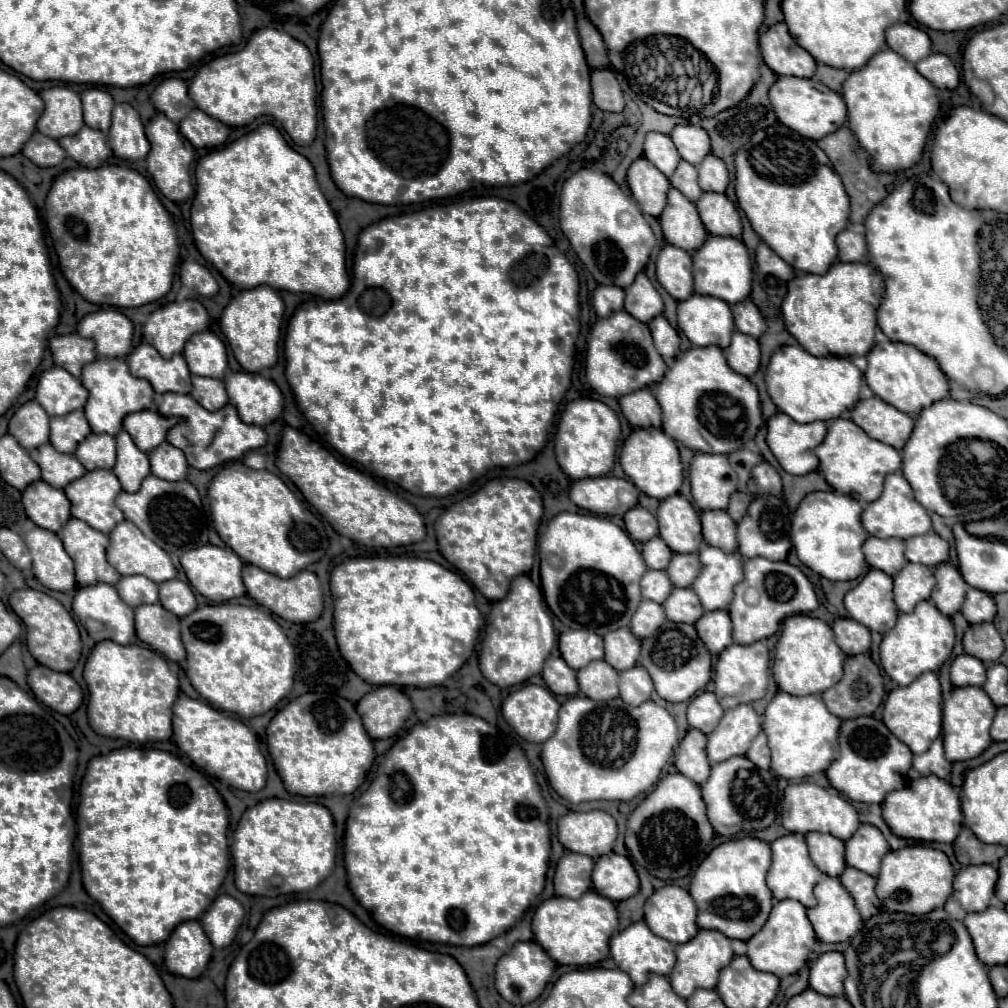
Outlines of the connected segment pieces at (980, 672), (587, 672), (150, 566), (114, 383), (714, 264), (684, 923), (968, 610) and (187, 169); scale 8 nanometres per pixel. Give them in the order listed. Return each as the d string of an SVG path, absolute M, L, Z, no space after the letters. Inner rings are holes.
M960 654L950 666L954 686L982 686L986 682L986 666L970 654Z
M604 660L590 662L578 670L578 684L582 694L600 702L618 696L618 672Z
M130 520L120 522L120 524L110 532L108 562L110 562L122 576L142 574L142 576L150 578L150 580L156 582L156 584L176 578L176 568L174 568L170 556L168 556L154 540L150 540L148 536L144 536L144 534L140 532L140 528L134 526Z
M98 358L86 364L82 372L82 384L90 392L84 412L92 426L92 432L104 432L116 436L122 430L122 420L126 414L154 406L154 388L150 386L150 382L134 378L128 370L128 364L118 358Z
M708 236L706 242L694 252L694 290L698 294L710 294L722 298L728 304L742 302L752 290L752 264L748 250L738 238Z
M676 884L658 888L646 900L644 920L656 936L674 944L688 942L698 932L694 900L684 888Z
M970 588L960 612L964 614L964 618L970 624L982 624L982 622L992 622L998 608L996 608L996 602L990 594L986 594L978 588Z
M158 112L146 126L146 138L152 144L152 150L146 158L146 170L154 184L168 200L180 202L193 194L192 167L194 163L194 148L184 144L184 138L178 130L176 122L170 122L162 112Z

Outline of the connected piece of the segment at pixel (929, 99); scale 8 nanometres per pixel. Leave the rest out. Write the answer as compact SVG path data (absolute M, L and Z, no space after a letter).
M886 48L870 58L864 68L854 70L848 76L842 96L846 102L850 128L858 136L860 146L870 154L874 170L896 172L920 162L940 104L934 84L928 82L912 62Z

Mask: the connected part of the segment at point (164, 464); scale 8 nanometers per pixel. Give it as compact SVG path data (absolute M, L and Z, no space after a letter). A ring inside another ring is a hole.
M162 442L160 446L156 446L148 454L148 458L150 458L152 474L156 474L158 478L166 478L170 482L186 478L186 472L188 472L186 456L170 442Z

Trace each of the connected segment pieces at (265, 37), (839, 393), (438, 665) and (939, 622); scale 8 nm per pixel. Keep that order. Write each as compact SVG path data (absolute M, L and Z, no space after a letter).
M260 28L252 34L240 52L224 54L204 64L190 82L190 98L196 102L196 106L202 112L210 114L212 118L218 118L220 122L226 122L226 126L246 126L254 122L258 116L266 114L266 116L274 116L290 134L290 138L300 146L312 144L316 136L314 58L302 42L298 42L284 30Z
M802 346L778 348L766 368L766 386L772 402L796 422L826 422L838 418L858 402L862 382L862 372L848 358L812 356Z
M356 556L350 558L342 564L338 564L332 570L332 578L330 578L330 590L332 590L333 600L333 629L336 632L336 643L340 648L340 654L346 658L346 662L350 664L350 668L368 684L392 684L392 686L418 686L418 688L428 688L428 686L438 686L442 684L450 674L454 674L474 652L474 644L482 626L482 616L476 608L474 602L474 592L472 588L466 584L464 578L460 578L456 572L432 562L432 560L424 560L424 558L408 558L408 556Z
M930 600L916 606L912 614L898 614L894 630L890 630L880 644L880 662L886 674L900 686L908 686L922 672L938 672L940 666L950 658L954 648L954 626Z

